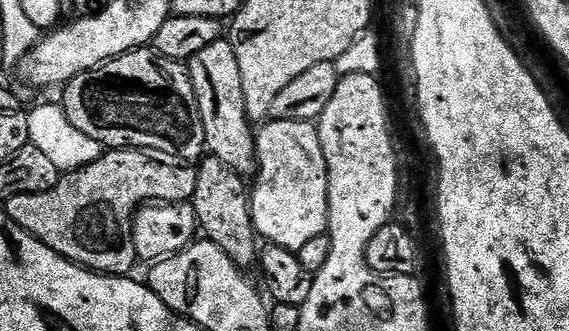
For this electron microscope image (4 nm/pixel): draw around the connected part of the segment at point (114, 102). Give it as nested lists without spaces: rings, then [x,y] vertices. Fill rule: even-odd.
[[[152,47],[134,48],[79,74],[64,85],[63,92],[63,107],[71,126],[106,149],[148,150],[181,162],[197,162],[206,155],[205,131],[188,67],[159,55]]]

